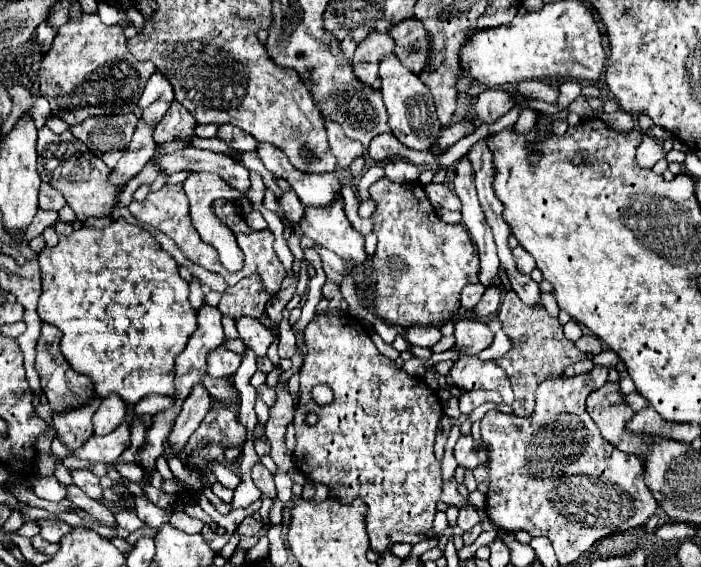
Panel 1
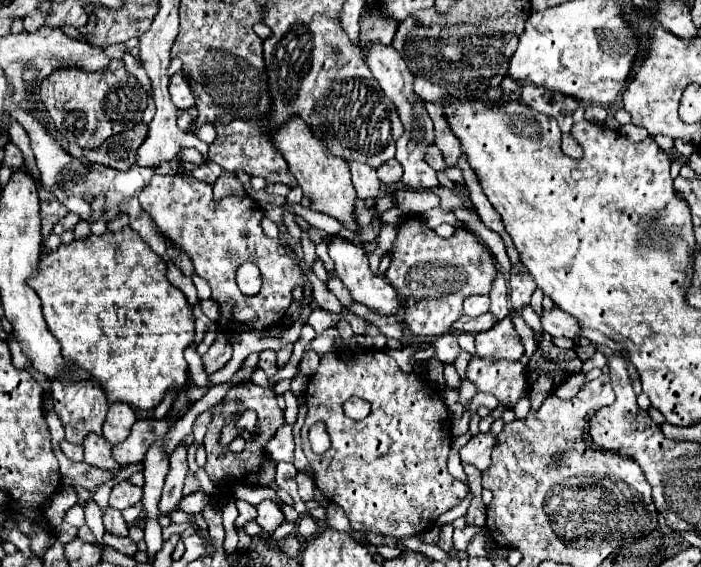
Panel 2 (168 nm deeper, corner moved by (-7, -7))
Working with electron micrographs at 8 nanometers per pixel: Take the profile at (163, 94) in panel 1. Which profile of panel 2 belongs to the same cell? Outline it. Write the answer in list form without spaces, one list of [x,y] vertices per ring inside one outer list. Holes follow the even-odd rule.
[[[177,71],[175,75],[171,75],[169,93],[171,93],[171,99],[177,109],[191,109],[195,105],[195,97],[189,89],[189,81],[185,79],[183,71]]]

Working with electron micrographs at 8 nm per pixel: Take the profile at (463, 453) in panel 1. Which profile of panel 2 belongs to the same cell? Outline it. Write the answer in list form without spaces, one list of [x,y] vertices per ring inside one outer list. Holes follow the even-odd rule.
[[[477,433],[465,447],[461,447],[461,461],[475,465],[479,471],[485,471],[491,465],[491,451],[495,445],[497,437],[493,433]]]

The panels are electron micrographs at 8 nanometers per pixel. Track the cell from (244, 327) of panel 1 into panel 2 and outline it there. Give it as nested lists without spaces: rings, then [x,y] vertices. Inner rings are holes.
[[[261,351],[259,367],[265,371],[267,377],[273,377],[277,373],[277,361],[275,361],[275,351]]]

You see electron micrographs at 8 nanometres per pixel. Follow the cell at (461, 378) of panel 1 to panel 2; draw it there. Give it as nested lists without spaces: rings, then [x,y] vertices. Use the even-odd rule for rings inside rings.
[[[473,357],[467,365],[467,379],[477,385],[477,391],[493,393],[499,403],[509,405],[515,405],[529,385],[525,365],[507,359]]]

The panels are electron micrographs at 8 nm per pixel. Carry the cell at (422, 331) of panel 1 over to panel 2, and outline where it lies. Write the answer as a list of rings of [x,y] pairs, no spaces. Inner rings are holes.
[[[441,335],[441,337],[437,337],[433,347],[435,347],[435,353],[437,353],[437,357],[439,357],[439,361],[443,365],[453,365],[457,355],[459,355],[459,351],[461,351],[455,335]]]

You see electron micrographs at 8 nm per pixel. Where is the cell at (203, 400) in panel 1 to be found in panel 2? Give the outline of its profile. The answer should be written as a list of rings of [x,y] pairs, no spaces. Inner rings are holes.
[[[179,445],[175,449],[175,453],[169,457],[171,469],[169,475],[165,479],[165,487],[163,487],[163,497],[159,501],[159,513],[161,515],[169,515],[171,511],[177,509],[179,501],[183,499],[183,483],[187,477],[187,449],[183,445]]]

